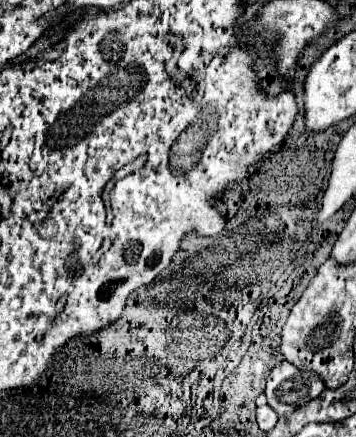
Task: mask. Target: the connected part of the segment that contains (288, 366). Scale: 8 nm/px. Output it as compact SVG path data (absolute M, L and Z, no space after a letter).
M283 360L271 370L267 378L265 396L269 406L279 416L283 416L307 404L309 400L317 398L323 390L325 390L325 384L315 372L299 370L291 362Z

